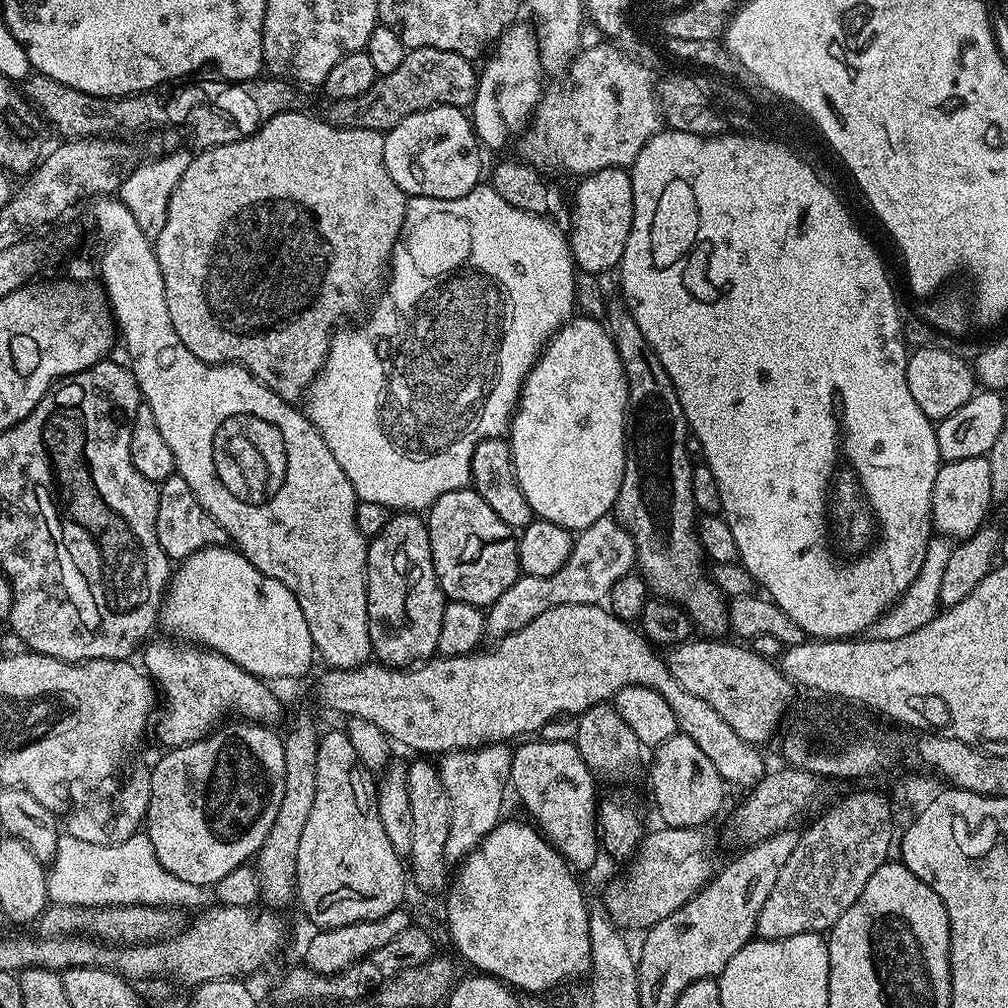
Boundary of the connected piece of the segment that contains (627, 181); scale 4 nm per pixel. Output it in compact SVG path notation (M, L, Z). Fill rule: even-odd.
M606 168L583 177L572 200L572 233L567 233L575 267L602 274L619 265L632 229L632 178L623 168Z

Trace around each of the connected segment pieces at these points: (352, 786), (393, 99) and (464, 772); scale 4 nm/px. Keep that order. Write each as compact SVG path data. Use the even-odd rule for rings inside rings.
M344 730L325 731L321 735L316 769L318 784L314 790L314 806L310 806L310 818L306 818L296 855L294 892L298 904L300 900L301 910L308 915L309 922L317 924L315 927L320 930L382 918L405 903L406 864L402 857L394 854L394 846L390 846L390 838L386 838L386 830L382 830L382 822L375 811L371 807L364 808L364 803L370 800L370 788L368 792L367 786L356 784L356 780L366 776L366 769Z
M413 48L405 51L402 58L402 66L398 70L391 71L385 76L377 76L375 82L366 90L366 94L358 94L356 98L346 98L335 101L331 105L327 123L334 124L338 128L361 128L362 130L374 130L387 134L402 118L406 118L415 112L421 112L427 108L438 106L454 106L467 109L476 96L477 69L472 69L473 61L462 54L454 54L450 50L438 50L437 48Z
M501 742L486 744L482 748L466 748L463 752L445 752L439 757L442 786L452 811L444 855L450 862L459 862L470 855L483 842L486 834L490 834L490 830L500 823L504 788L506 792L512 778L512 753L513 749L507 743Z

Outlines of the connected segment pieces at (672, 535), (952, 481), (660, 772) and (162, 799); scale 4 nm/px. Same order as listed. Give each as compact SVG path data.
M609 299L607 312L602 323L608 329L610 338L618 350L622 370L628 379L628 401L624 411L624 473L618 490L614 515L634 538L636 547L635 567L640 577L648 583L649 593L662 600L673 600L684 609L693 625L704 634L720 634L723 628L729 627L728 604L724 593L720 592L706 575L706 557L696 539L698 513L692 497L693 461L688 455L687 443L690 439L688 419L684 417L678 394L670 382L670 374L662 366L658 354L646 342L646 334L638 330L632 312L623 299Z
M987 456L962 458L941 463L934 478L932 491L932 527L941 537L968 539L980 528L985 527L984 515L994 501L990 490L990 462Z
M677 734L670 737L666 742L655 745L652 756L652 796L656 799L656 812L661 816L663 823L670 828L699 828L707 825L707 820L712 820L720 812L720 807L724 804L724 788L726 789L726 782L718 774L718 770L714 770L714 762L710 762L710 758L706 758L706 754L702 754L701 748L691 740L689 736Z
M224 722L201 740L165 751L164 757L150 768L146 833L158 862L170 874L183 882L214 886L230 870L245 867L259 853L274 826L286 790L284 741L276 730L255 722Z

